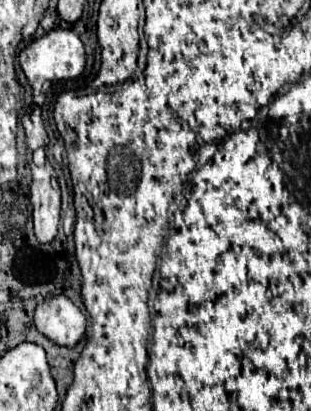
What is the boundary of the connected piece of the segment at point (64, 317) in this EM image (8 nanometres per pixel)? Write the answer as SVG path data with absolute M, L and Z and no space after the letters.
M56 295L36 307L34 325L56 345L74 347L86 331L86 317L66 295Z

